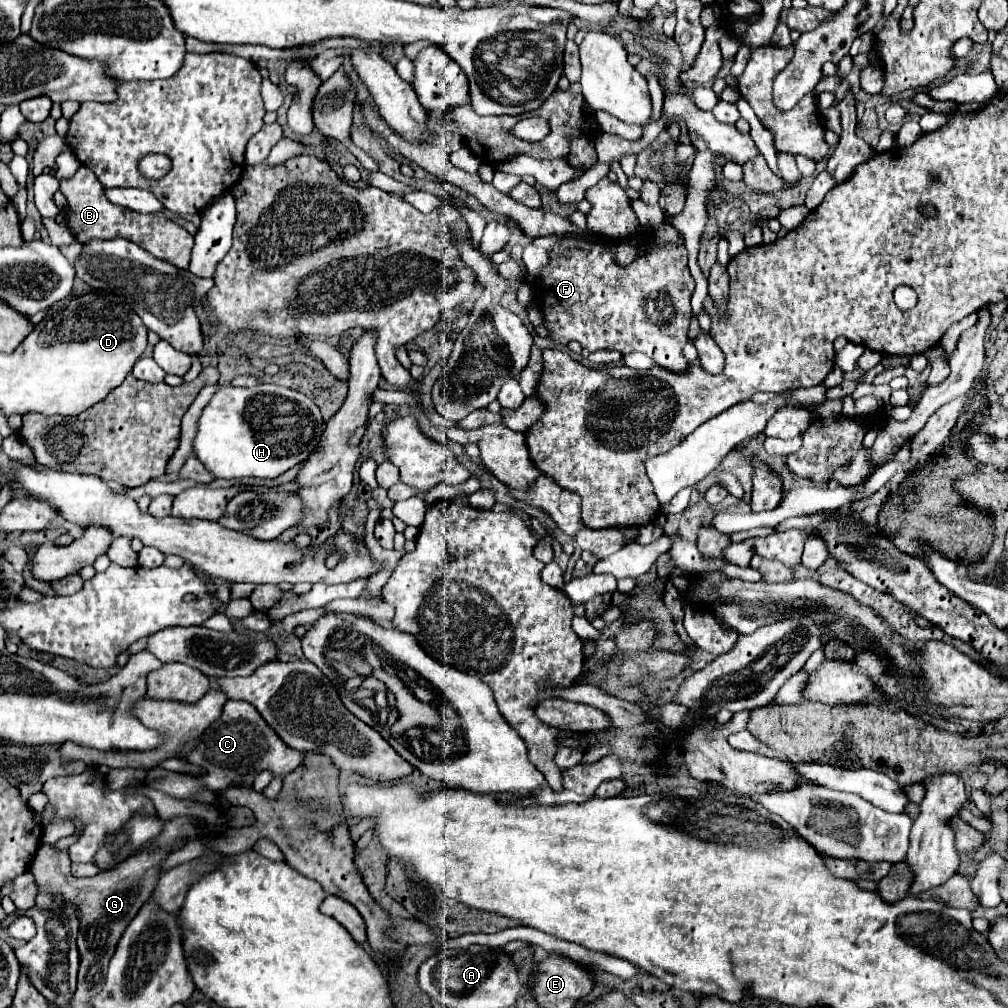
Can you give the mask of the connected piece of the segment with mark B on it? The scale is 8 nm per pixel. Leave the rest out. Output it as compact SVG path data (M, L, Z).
M80 166L72 178L62 180L60 192L68 200L66 222L68 222L68 228L72 230L72 234L78 242L86 244L90 240L126 238L126 240L132 240L132 242L140 244L142 248L146 248L146 252L150 252L158 258L166 258L168 262L172 262L178 268L188 268L190 252L194 246L194 236L186 228L182 228L180 224L166 218L162 212L158 212L158 214L134 214L134 210L126 210L122 206L112 204L104 196L102 184L98 182L96 174L90 168Z

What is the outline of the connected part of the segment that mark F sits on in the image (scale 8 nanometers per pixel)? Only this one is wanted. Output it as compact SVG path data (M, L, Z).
M642 232L640 236L636 236L636 242L640 244L640 248L646 248L646 252L634 258L632 264L620 266L608 244L584 240L580 238L580 234L560 236L556 252L550 256L550 262L542 266L532 286L534 298L540 300L544 328L548 330L548 338L556 344L568 344L570 340L576 340L582 348L588 348L590 352L602 348L612 348L622 354L644 352L654 360L656 366L662 366L664 370L670 370L674 374L686 374L690 364L682 354L682 348L688 342L690 296L694 292L694 278L686 264L686 248L672 242L660 244L654 236L650 236L650 232Z

